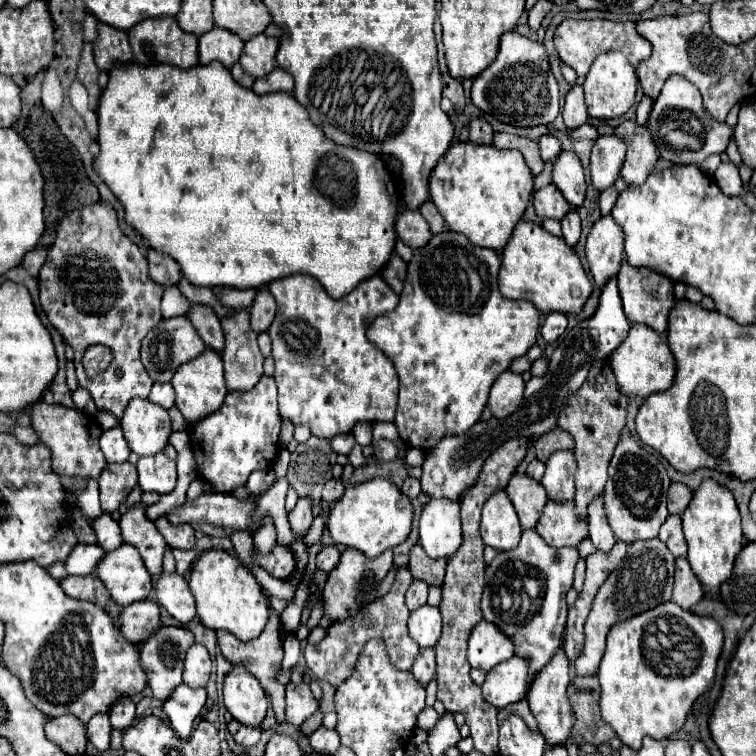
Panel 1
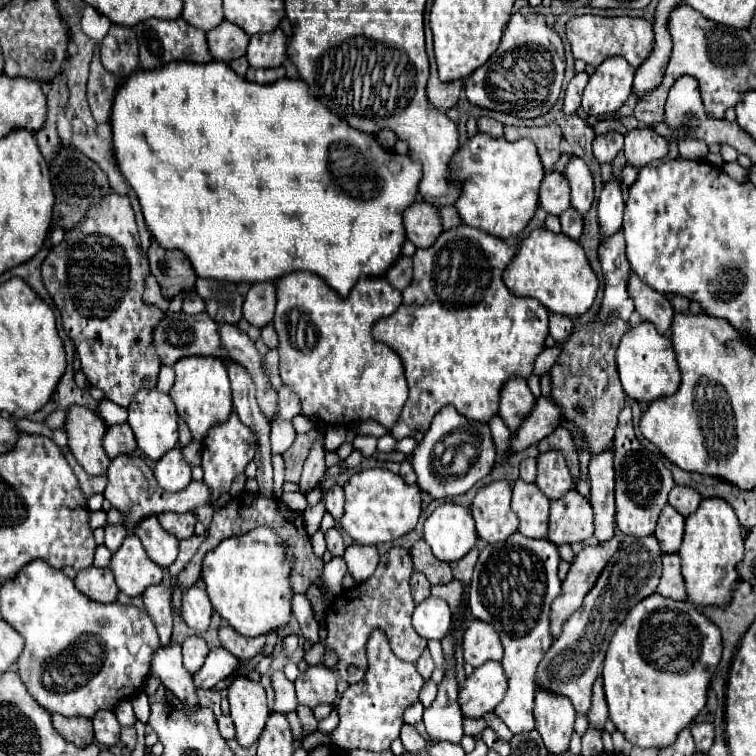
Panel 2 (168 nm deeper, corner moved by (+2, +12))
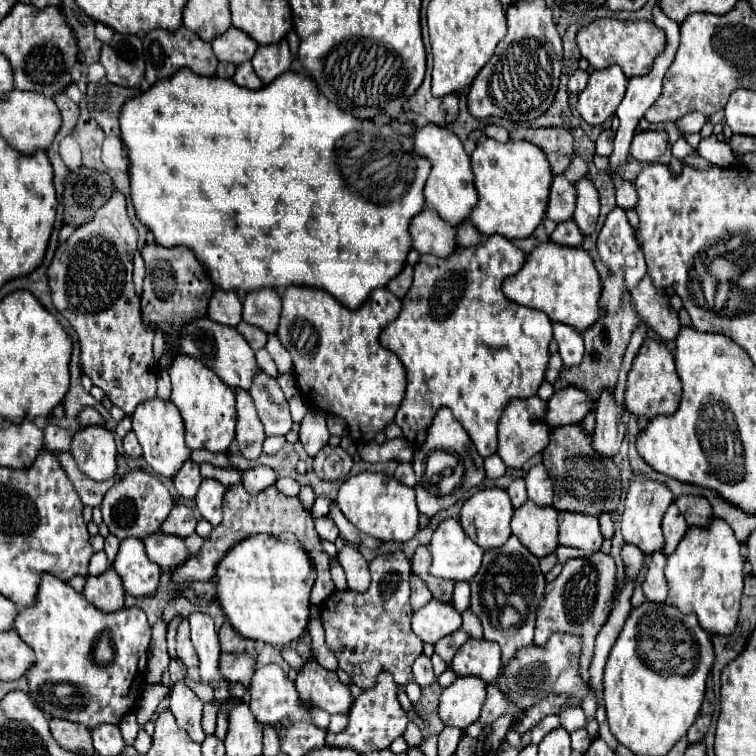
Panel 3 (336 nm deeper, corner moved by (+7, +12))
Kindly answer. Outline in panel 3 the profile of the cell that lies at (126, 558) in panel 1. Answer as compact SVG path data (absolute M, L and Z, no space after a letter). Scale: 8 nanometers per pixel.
M125 538L121 542L113 568L123 580L127 594L131 596L153 596L159 590L161 568L147 558L143 540Z

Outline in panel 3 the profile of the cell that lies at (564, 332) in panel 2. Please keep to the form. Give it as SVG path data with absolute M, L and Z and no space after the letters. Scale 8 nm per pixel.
M553 324L553 336L559 344L559 354L563 358L563 364L567 368L571 366L579 366L583 360L583 338L577 330L567 328L565 324Z

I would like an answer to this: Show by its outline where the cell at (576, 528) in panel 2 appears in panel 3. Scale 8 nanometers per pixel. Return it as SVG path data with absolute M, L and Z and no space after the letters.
M559 512L559 542L561 546L599 552L603 542L603 536L599 532L599 520L595 516L575 512Z

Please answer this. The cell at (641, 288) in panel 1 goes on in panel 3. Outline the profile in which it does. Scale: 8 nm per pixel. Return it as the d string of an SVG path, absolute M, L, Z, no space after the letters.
M645 276L637 288L631 290L633 304L637 308L637 314L647 322L649 328L657 332L661 340L675 340L681 324L677 312L673 312L669 298L653 286L651 276Z

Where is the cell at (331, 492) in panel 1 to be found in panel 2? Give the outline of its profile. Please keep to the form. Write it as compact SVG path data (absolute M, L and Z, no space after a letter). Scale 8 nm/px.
M334 484L330 490L326 490L324 500L326 500L326 510L338 522L338 516L342 516L342 508L344 508L344 490L342 490L342 486Z

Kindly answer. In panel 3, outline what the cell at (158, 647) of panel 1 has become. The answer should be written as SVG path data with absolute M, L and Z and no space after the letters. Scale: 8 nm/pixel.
M177 682L175 688L169 694L171 698L171 712L177 718L177 724L189 732L189 736L195 742L205 740L205 732L201 728L201 718L203 718L203 702L199 696L185 686L185 682Z

